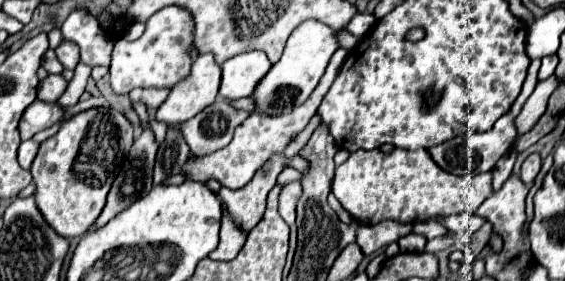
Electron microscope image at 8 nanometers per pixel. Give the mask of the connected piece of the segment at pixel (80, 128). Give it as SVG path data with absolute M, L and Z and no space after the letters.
M92 107L82 113L76 113L70 119L62 121L56 135L40 143L38 155L32 163L36 201L38 201L38 209L42 209L42 215L56 229L58 235L72 239L84 235L92 227L92 223L96 221L96 217L100 215L106 203L106 195L112 185L112 161L122 161L126 147L132 147L132 143L134 143L134 129L126 119L126 115L114 107L108 107L108 111L100 111L98 107Z

